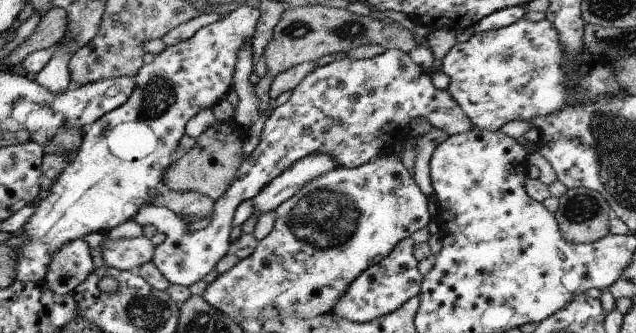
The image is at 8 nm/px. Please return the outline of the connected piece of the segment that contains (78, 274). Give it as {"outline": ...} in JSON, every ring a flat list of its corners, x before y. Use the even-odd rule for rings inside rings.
{"outline":[[77,239,57,248,42,281,44,288,57,296,73,293,73,288,95,269,88,247,83,240]]}

